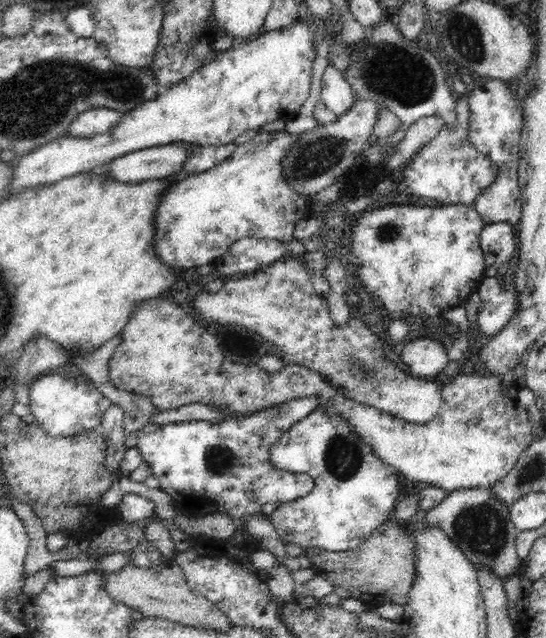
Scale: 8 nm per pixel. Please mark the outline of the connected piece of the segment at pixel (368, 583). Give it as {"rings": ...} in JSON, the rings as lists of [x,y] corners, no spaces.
{"rings":[[[392,519],[382,522],[372,532],[372,535],[354,550],[335,552],[309,547],[305,549],[305,553],[320,576],[324,577],[333,588],[339,587],[349,592],[354,600],[365,601],[372,606],[385,603],[404,606],[410,599],[410,589],[416,579],[415,542],[412,540],[409,530]]]}

